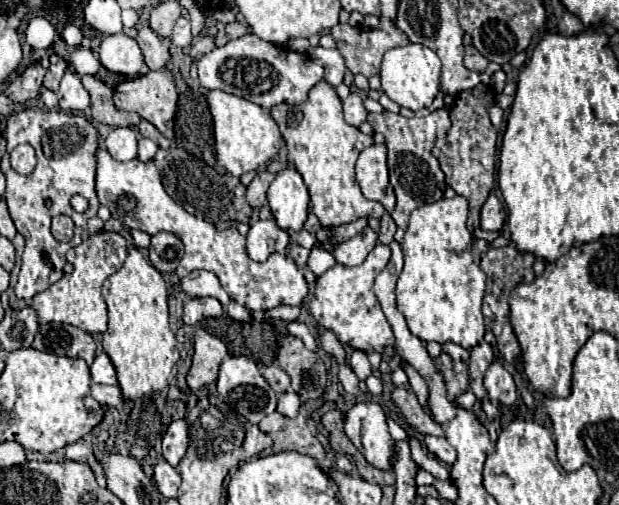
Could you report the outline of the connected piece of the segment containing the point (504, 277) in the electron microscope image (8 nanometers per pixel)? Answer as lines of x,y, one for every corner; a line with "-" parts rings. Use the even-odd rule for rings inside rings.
475,240
473,242
473,252
479,258
479,268
487,274
487,292
483,298
483,316
485,316
485,326
493,330
497,338
497,350
505,358
505,362
515,362
515,358
521,354
519,342
513,334
513,328
509,324
509,292
521,284
521,282
533,282
533,262
535,258
531,254
521,254
513,244
505,248
491,248
489,242
485,240
-
493,312
493,314
491,314

